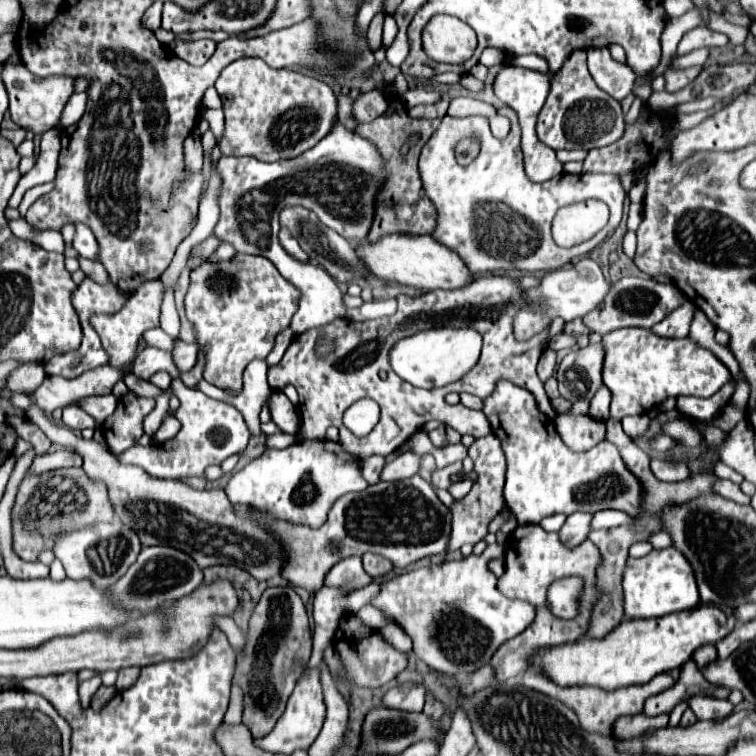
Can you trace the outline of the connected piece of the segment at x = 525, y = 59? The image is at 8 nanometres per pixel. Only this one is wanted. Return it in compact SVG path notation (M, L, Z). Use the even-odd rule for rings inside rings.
M517 56L511 64L523 66L523 68L529 68L529 70L537 70L537 72L543 72L543 74L549 74L549 64L545 62L545 58L539 58L539 56Z

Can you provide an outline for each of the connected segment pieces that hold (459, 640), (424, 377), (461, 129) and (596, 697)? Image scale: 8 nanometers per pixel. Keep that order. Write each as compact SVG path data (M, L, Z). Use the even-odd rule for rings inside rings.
M491 544L479 556L471 554L457 562L411 570L387 580L371 604L391 616L413 638L413 652L423 662L441 674L463 678L487 664L503 642L521 634L535 618L533 604L509 600L497 590L497 576L489 570L489 562L503 554L501 544Z
M429 328L425 332L413 334L399 340L393 350L389 350L389 362L397 376L419 388L439 388L461 380L471 364L479 360L481 354L481 334L469 328Z
M501 106L497 112L511 118L511 132L503 140L497 140L491 134L489 120L485 116L443 116L437 132L423 146L419 156L419 174L423 180L423 190L437 210L437 228L431 236L449 250L457 252L465 266L469 266L471 274L493 270L549 272L563 268L577 256L581 258L591 252L614 233L623 217L625 190L615 174L577 174L557 176L543 184L531 182L523 168L521 128L517 114L509 106ZM469 134L481 138L481 152L471 164L459 166L453 156L453 148L459 138ZM589 198L599 198L609 206L611 218L607 226L579 246L559 248L551 238L553 216L559 208Z
M535 668L525 670L525 686L547 694L549 698L557 698L559 702L563 702L565 706L569 706L571 710L575 710L579 724L595 734L607 734L613 736L615 732L615 720L621 716L635 716L643 712L643 704L649 696L659 694L667 688L671 688L675 684L675 680L669 674L657 674L653 680L649 680L647 684L639 684L639 686L627 686L627 688L617 688L613 692L605 692L601 688L589 688L589 686L571 686L571 688L561 688L557 684L553 684L551 680L547 680L541 672L537 672Z

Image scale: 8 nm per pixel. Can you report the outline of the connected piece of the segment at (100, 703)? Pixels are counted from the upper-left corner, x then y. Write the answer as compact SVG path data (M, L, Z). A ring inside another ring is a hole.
M101 686L99 690L97 690L97 694L93 696L93 702L91 702L91 708L93 710L101 710L113 696L117 694L117 690L111 686L111 688L107 688L107 686Z

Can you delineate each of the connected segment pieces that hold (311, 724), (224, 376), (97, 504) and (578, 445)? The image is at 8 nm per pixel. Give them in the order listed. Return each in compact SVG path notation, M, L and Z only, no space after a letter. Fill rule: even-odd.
M319 670L303 672L301 680L295 686L295 692L291 694L287 708L271 734L267 734L261 740L255 740L255 744L267 752L279 752L279 754L291 754L295 750L309 750L309 746L315 742L315 738L321 732L321 726L325 722L325 702L323 702L323 690L319 682Z
M237 254L227 262L203 262L201 266L197 266L191 272L191 286L185 296L185 308L187 318L195 326L197 344L201 344L207 354L205 380L217 388L239 392L243 388L243 372L247 364L253 358L265 358L275 344L275 336L291 324L291 318L297 312L297 298L297 288L289 280L285 280L277 272L275 264L265 256Z
M59 468L55 472L45 474L27 474L19 486L13 510L13 550L19 558L31 562L37 560L41 548L33 546L33 542L41 544L43 548L53 538L53 534L81 530L89 524L97 522L111 522L113 520L113 506L107 498L107 490L103 484L93 482L85 476L79 468ZM81 490L85 494L85 502L81 506Z
M588 414L577 416L559 416L555 420L555 428L573 452L585 452L605 440L605 422L595 420Z

